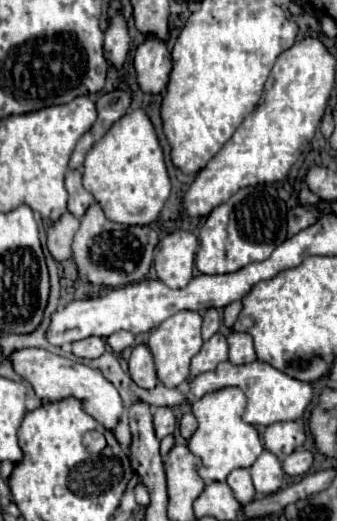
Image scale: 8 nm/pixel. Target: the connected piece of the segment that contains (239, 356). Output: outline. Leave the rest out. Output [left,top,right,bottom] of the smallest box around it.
[228,332,256,364]

